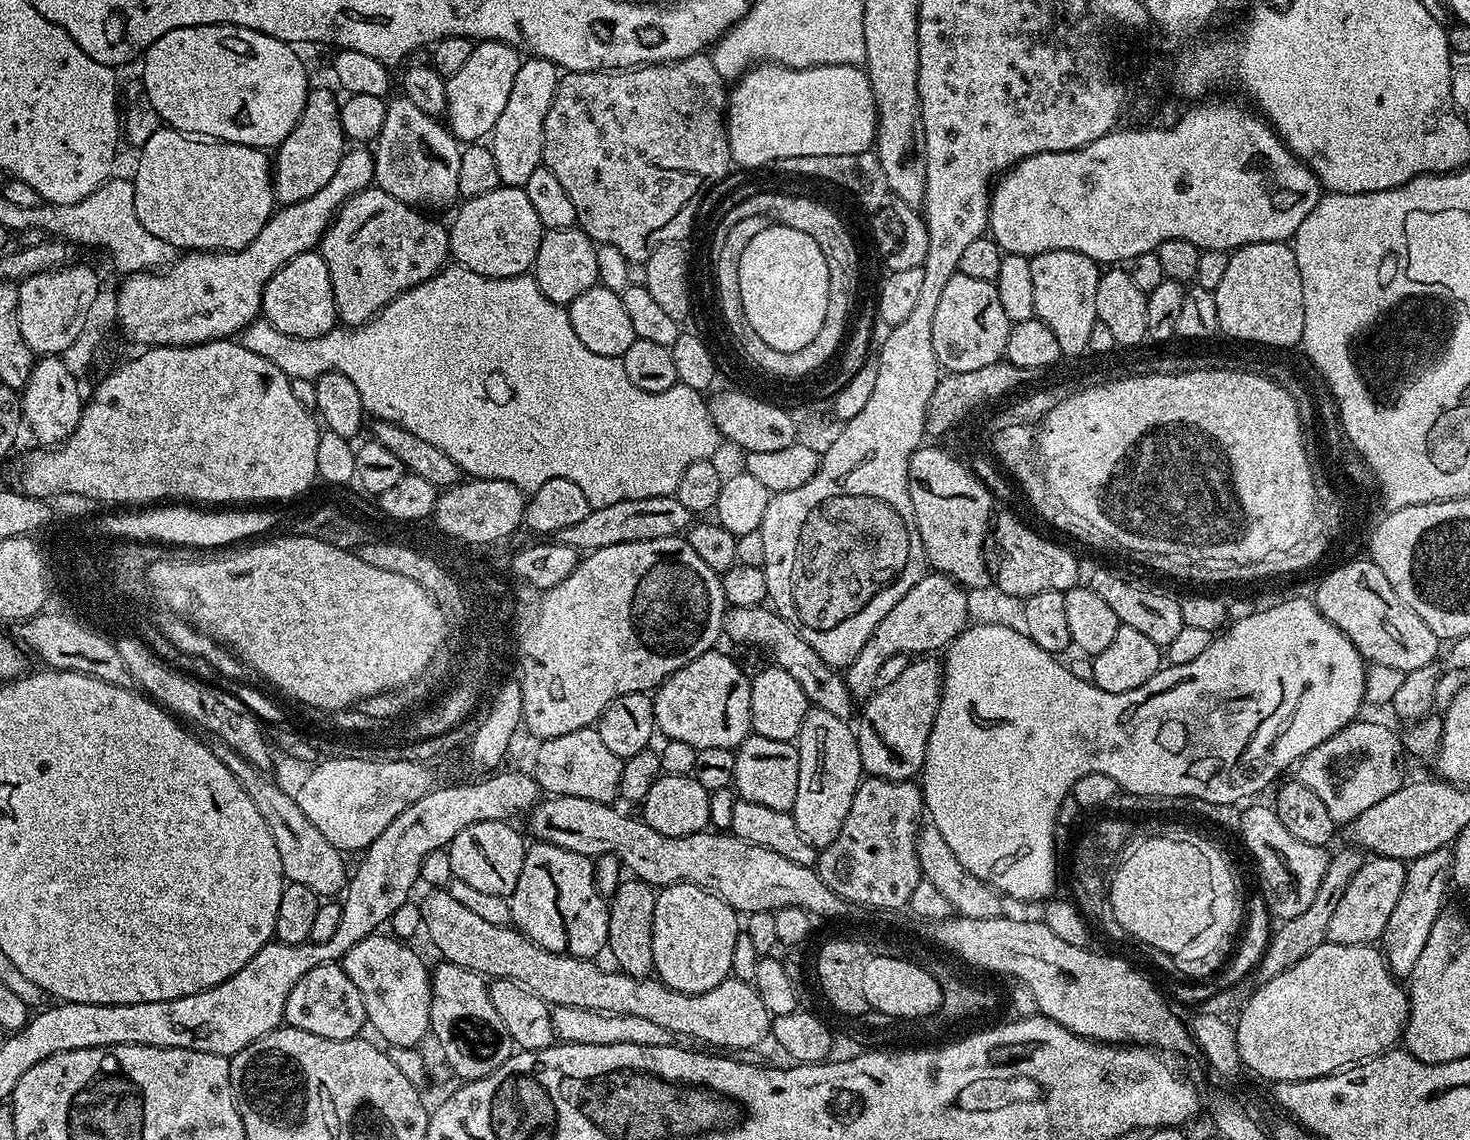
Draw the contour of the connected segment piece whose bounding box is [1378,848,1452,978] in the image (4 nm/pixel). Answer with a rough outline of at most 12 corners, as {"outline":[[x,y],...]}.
{"outline":[[1422,854],[1378,944],[1397,978],[1412,975],[1445,909],[1452,854]]}

